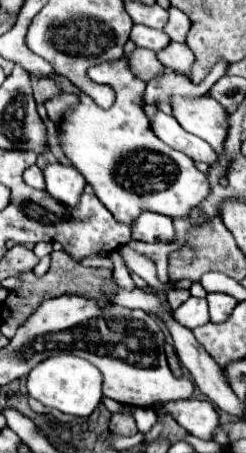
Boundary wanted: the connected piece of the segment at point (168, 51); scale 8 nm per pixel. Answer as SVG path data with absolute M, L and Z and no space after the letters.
M171 42L165 50L161 50L161 54L157 54L157 58L171 70L177 70L183 76L191 76L191 68L193 68L193 52L185 46L185 44L175 44Z

